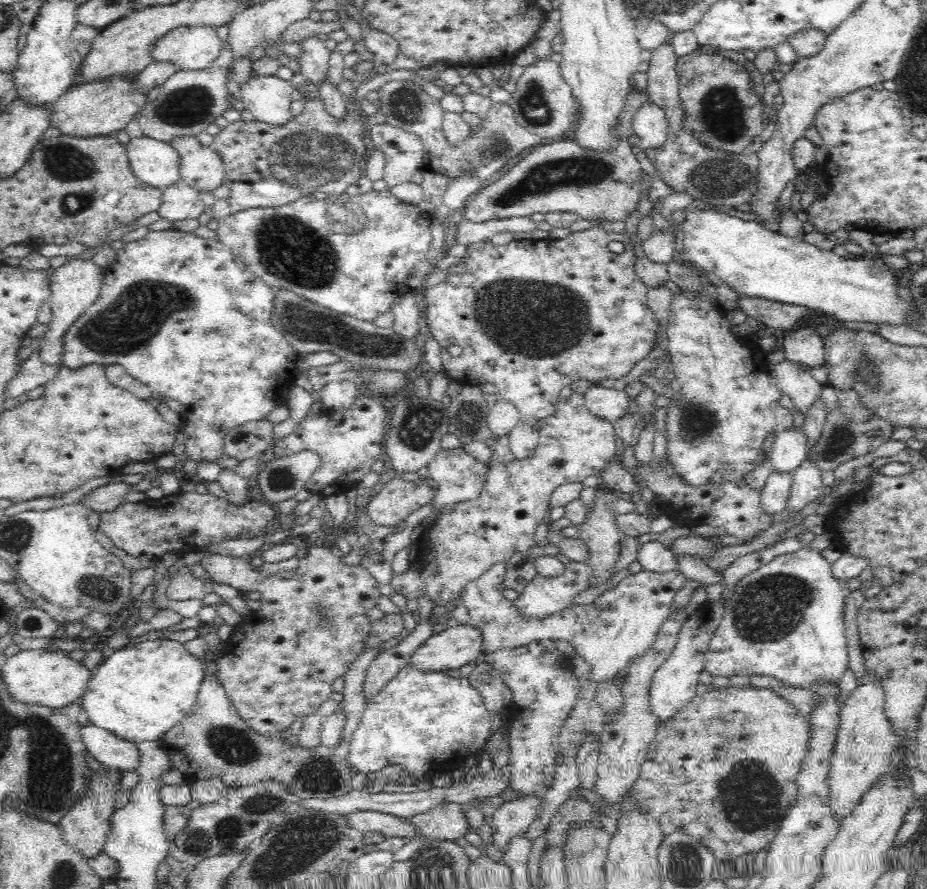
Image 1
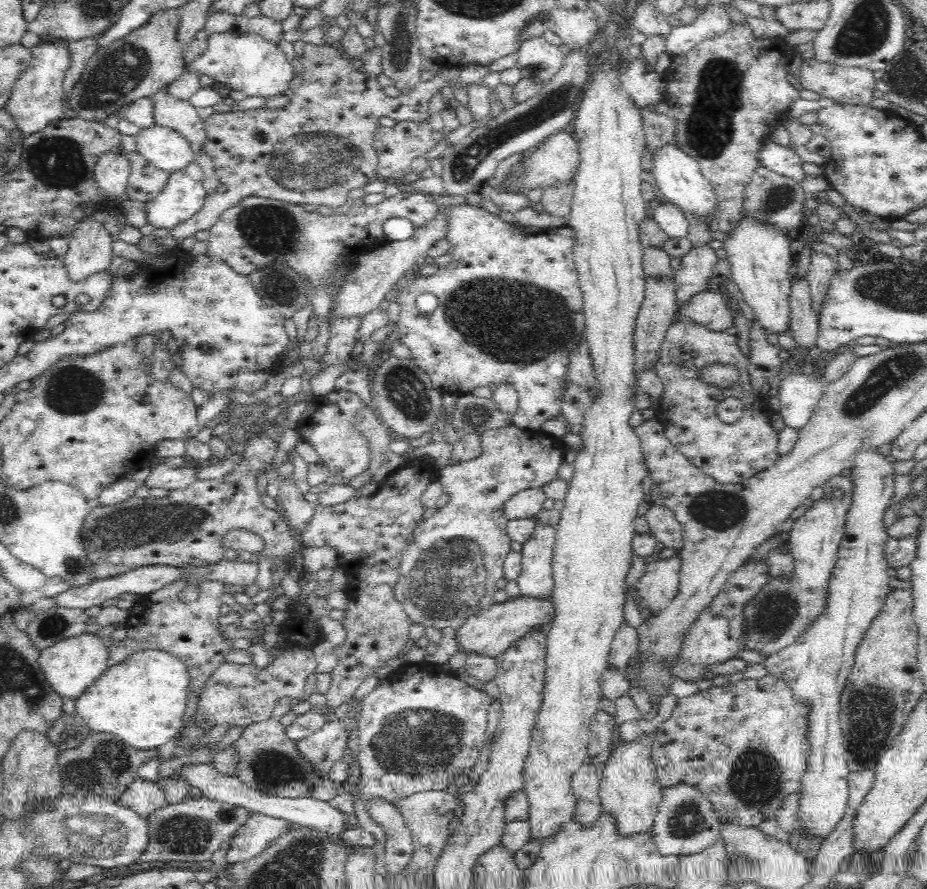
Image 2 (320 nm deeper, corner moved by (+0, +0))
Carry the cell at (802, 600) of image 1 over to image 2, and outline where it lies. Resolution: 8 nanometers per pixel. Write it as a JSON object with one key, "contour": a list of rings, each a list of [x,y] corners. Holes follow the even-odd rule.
{"contour":[[[837,489],[830,500],[823,500],[821,497],[802,517],[795,520],[786,541],[786,546],[793,554],[791,575],[770,575],[756,594],[747,600],[741,616],[741,650],[756,652],[762,658],[768,658],[787,646],[794,645],[827,612],[830,576],[838,562],[846,516],[844,492]]]}

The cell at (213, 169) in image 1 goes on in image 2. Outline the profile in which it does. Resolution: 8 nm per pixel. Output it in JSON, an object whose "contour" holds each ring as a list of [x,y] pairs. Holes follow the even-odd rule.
{"contour":[[[169,89],[152,94],[154,99],[154,120],[160,127],[172,130],[183,136],[194,154],[202,154],[206,133],[204,120],[196,112],[196,107],[188,100],[174,98]]]}

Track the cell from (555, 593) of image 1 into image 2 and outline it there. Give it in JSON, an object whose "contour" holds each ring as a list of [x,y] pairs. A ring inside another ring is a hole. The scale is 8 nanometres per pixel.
{"contour":[[[536,520],[536,532],[522,545],[522,572],[516,578],[519,595],[528,598],[550,600],[554,590],[552,570],[555,552],[556,527]]]}

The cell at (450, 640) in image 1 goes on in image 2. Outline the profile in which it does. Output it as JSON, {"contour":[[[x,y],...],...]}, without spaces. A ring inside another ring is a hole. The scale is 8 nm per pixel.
{"contour":[[[518,595],[500,604],[496,603],[492,607],[483,609],[479,614],[468,616],[464,624],[456,628],[456,636],[454,636],[456,650],[462,654],[479,654],[496,658],[497,655],[508,650],[514,640],[549,621],[554,614],[554,606],[550,600]]]}

